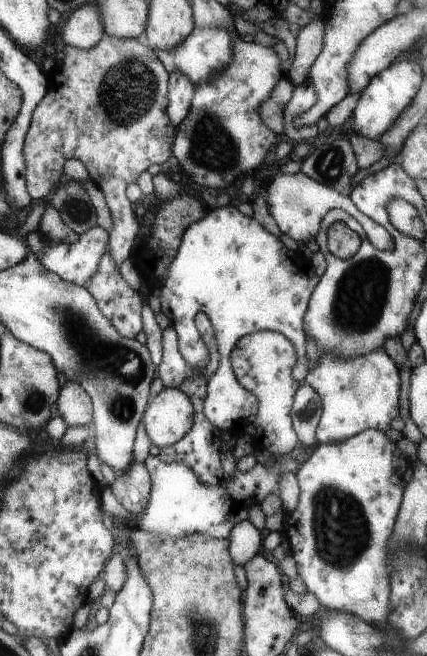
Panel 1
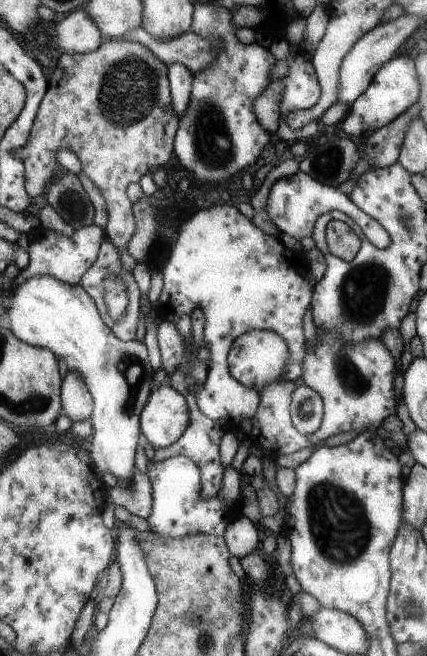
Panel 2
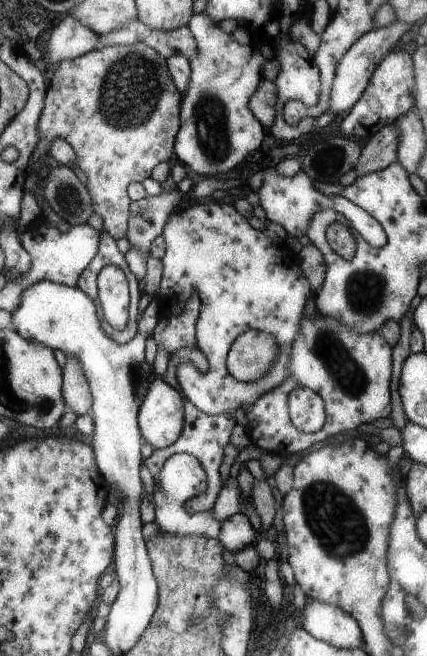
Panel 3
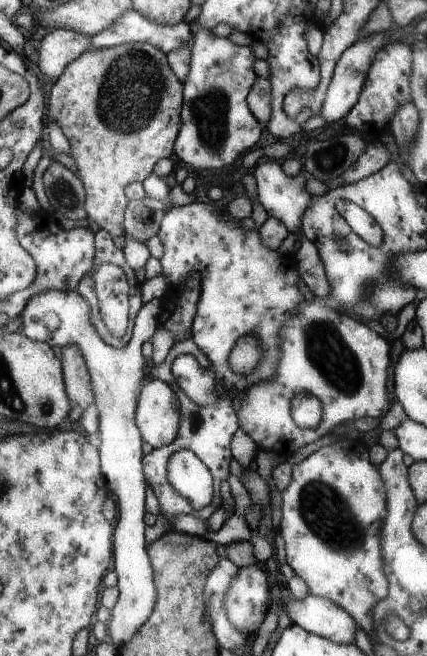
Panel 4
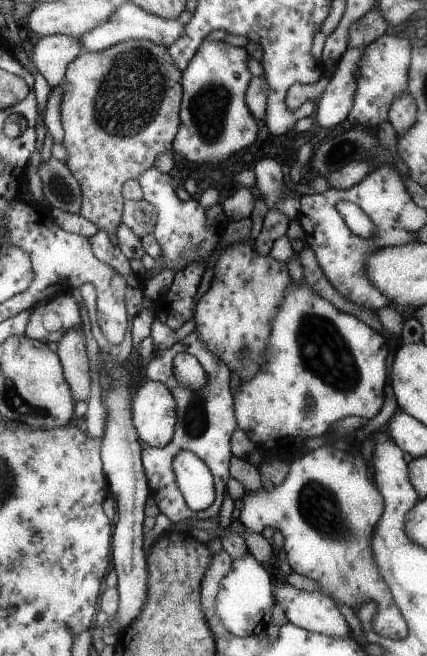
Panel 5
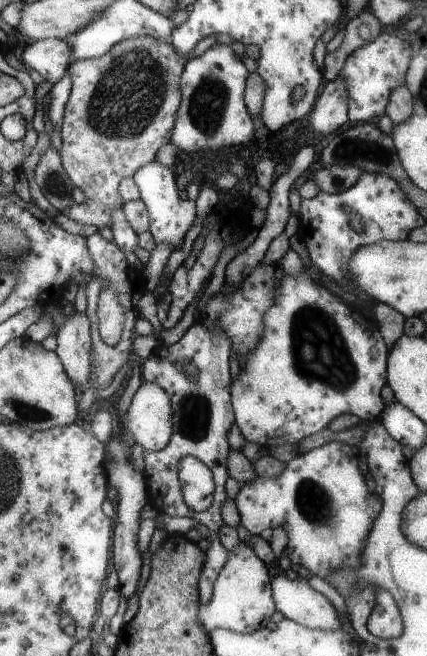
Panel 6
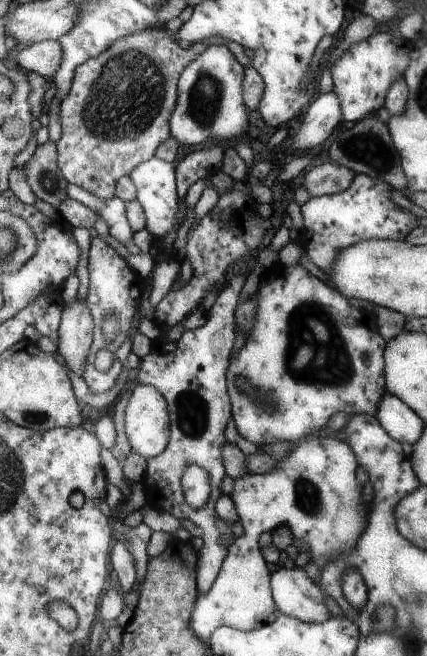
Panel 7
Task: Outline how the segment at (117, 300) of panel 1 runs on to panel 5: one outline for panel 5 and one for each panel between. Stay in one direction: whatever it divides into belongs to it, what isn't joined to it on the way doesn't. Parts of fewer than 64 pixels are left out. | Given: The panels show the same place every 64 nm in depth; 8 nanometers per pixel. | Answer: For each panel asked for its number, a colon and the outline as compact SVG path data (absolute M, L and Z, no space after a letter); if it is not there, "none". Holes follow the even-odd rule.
2: M107 240L103 244L103 248L101 248L99 260L91 266L91 270L83 278L81 286L85 286L89 290L89 294L97 300L97 306L101 310L101 316L113 328L113 332L121 340L133 342L133 338L137 336L137 330L139 330L139 320L141 320L141 296L143 296L143 290L139 286L135 274L125 272L121 266L123 266L123 262L121 262L121 250L111 240ZM109 270L115 270L115 274L121 280L125 280L125 286L127 286L127 292L129 292L129 302L131 304L129 304L123 320L117 320L111 314L111 310L109 310L107 290L105 290L105 276L107 276Z
3: M103 230L101 234L101 250L99 250L99 256L89 264L89 268L81 274L81 280L79 280L79 288L85 290L87 294L93 296L93 302L97 302L99 306L99 316L103 320L103 326L107 326L107 316L105 316L105 310L103 310L103 300L101 300L101 288L99 288L99 278L103 274L103 270L109 266L109 264L121 264L129 282L131 282L131 322L125 330L121 332L113 332L111 326L105 328L105 332L115 338L119 344L127 344L127 342L133 342L133 338L139 334L139 302L141 302L141 286L139 286L139 278L137 274L131 270L129 264L125 264L125 256L121 254L119 250L119 244L117 244L117 238L113 238L107 230Z
4: M99 230L97 232L97 258L95 258L95 264L101 268L103 264L115 264L115 266L123 266L123 270L127 272L129 276L129 282L131 282L131 324L129 324L129 330L123 338L115 338L109 330L109 326L105 324L105 318L101 314L101 300L99 300L99 294L97 294L97 282L93 280L93 276L85 276L83 282L77 286L77 290L85 296L89 296L89 302L91 302L91 310L93 310L93 322L99 330L99 334L105 338L107 344L115 346L115 348L127 348L135 336L135 326L139 322L139 314L145 306L143 302L143 296L141 296L141 286L139 280L137 280L137 274L135 274L135 268L127 262L127 254L125 250L119 250L115 246L115 236L107 230Z
5: M97 230L97 234L91 238L91 242L93 242L93 250L95 250L95 254L97 254L97 256L99 256L105 264L113 266L115 270L119 270L119 272L121 272L121 274L129 280L127 304L129 304L129 320L131 320L131 328L129 328L129 332L127 332L125 340L123 340L119 346L115 346L115 344L113 344L113 342L105 336L105 332L103 332L103 328L101 328L101 320L99 320L99 296L97 296L97 286L95 286L95 284L85 284L85 288L81 290L81 294L87 298L87 310L89 310L89 320L91 320L91 332L93 332L93 338L97 340L97 344L99 344L101 352L107 352L107 356L117 358L117 364L121 366L121 364L125 364L125 362L129 360L129 356L133 354L133 348L135 348L135 330L133 330L133 324L135 324L135 322L139 322L139 314L145 310L145 308L143 308L143 302L145 302L145 294L143 294L143 290L145 290L145 280L147 280L147 278L137 276L137 274L133 272L133 266L131 266L129 258L123 254L121 246L115 246L115 244L113 244L111 234L109 234L107 230Z

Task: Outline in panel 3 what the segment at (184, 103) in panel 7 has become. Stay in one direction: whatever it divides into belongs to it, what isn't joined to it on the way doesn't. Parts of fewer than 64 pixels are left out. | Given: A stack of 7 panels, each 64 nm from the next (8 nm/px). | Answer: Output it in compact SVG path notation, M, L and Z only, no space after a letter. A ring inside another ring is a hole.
M207 12L195 14L189 28L199 42L199 56L193 60L193 80L183 100L183 128L177 136L175 152L197 174L215 176L233 172L253 152L257 154L267 138L265 124L251 110L251 98L265 80L261 66L269 60L257 52L255 44L241 46Z

